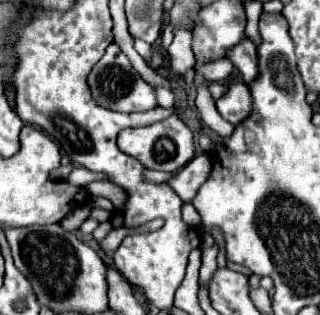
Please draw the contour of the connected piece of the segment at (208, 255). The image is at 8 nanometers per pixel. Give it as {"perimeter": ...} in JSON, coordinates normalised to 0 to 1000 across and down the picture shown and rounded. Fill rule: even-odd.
{"perimeter":[[[656,781],[631,794],[631,851],[625,851],[625,895],[631,902],[656,902],[656,870],[669,870],[675,844],[675,806],[681,806],[681,781]]]}

